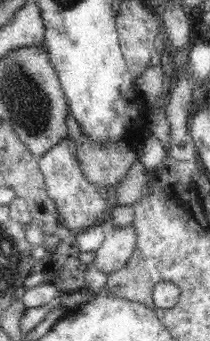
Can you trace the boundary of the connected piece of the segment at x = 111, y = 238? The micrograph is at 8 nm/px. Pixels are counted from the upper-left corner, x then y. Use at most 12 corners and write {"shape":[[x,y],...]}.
{"shape":[[133,225],[108,226],[97,248],[97,269],[111,274],[129,262]]}

